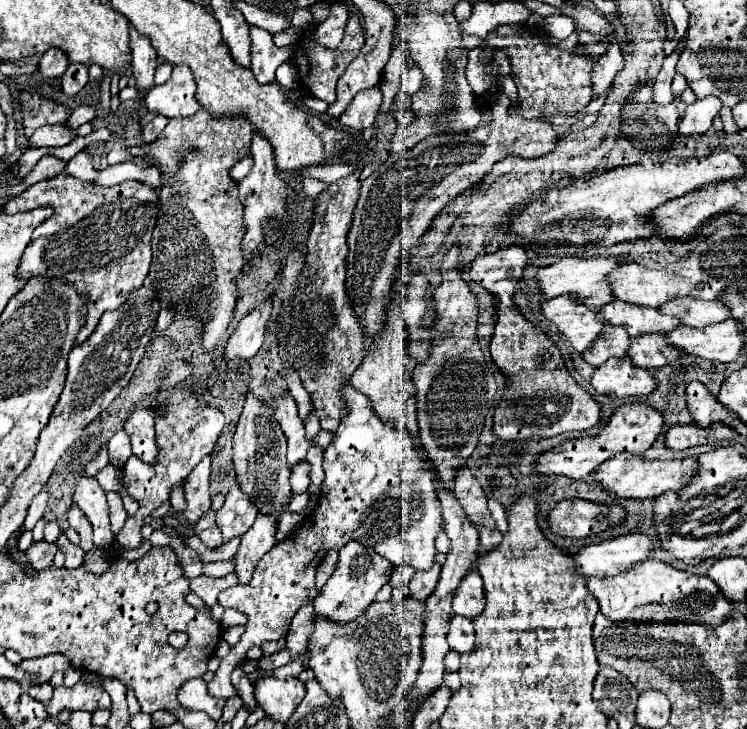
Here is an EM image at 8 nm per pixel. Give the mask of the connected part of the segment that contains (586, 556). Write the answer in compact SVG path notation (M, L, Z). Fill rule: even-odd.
M623 534L593 542L575 554L579 574L591 576L615 576L627 572L633 564L653 556L653 540L645 534Z

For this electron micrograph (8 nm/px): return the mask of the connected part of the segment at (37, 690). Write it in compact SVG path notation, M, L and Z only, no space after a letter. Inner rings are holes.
M43 682L43 684L37 684L37 686L29 686L27 688L27 694L31 694L31 698L47 704L51 700L51 694L53 694L53 688L49 682Z

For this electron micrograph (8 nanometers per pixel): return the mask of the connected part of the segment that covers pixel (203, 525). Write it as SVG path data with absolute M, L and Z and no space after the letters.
M207 510L201 520L195 524L195 534L205 542L205 546L209 548L217 548L221 546L221 534L219 528L215 524L215 510Z

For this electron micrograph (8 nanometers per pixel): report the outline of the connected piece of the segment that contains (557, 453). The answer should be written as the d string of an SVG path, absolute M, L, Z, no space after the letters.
M633 402L633 404L619 406L613 412L609 424L605 426L605 430L601 434L583 436L583 438L577 438L577 440L567 440L567 442L561 442L555 448L543 452L537 460L537 470L539 470L539 474L563 474L563 476L579 480L617 452L625 450L625 452L631 452L631 454L637 454L637 456L643 454L657 440L657 436L663 430L663 424L665 424L663 414L657 412L655 408L651 408L649 404Z

